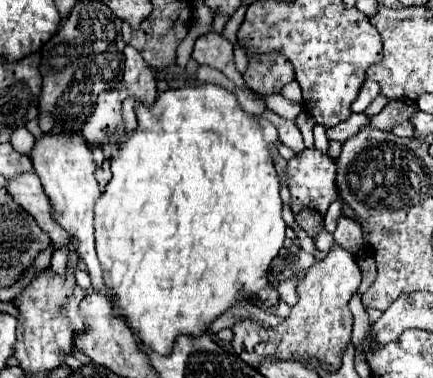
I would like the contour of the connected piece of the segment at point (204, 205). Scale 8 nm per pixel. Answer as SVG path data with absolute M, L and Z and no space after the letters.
M205 83L199 87L187 85L177 91L165 91L163 95L157 97L157 103L153 103L153 107L139 105L137 119L139 119L139 127L135 129L135 133L129 135L127 143L117 149L117 155L113 155L113 163L111 163L113 177L107 183L105 193L99 197L95 205L95 243L97 243L99 263L103 269L103 281L105 281L107 291L113 297L111 315L121 317L129 325L129 329L137 333L139 341L147 345L151 351L159 355L169 355L179 335L197 337L197 335L207 333L209 325L217 317L227 313L237 301L245 299L251 305L263 303L269 309L279 305L279 295L267 281L269 263L279 253L285 239L285 221L281 217L283 203L279 197L279 181L277 181L277 173L275 173L271 153L269 153L269 143L279 145L279 135L277 135L277 129L269 121L265 119L253 121L251 115L247 115L239 107L231 91L211 85L211 83Z

